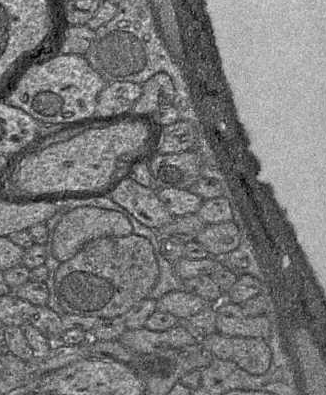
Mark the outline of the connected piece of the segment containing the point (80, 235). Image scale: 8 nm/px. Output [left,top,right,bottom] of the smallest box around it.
[52,206,133,263]

